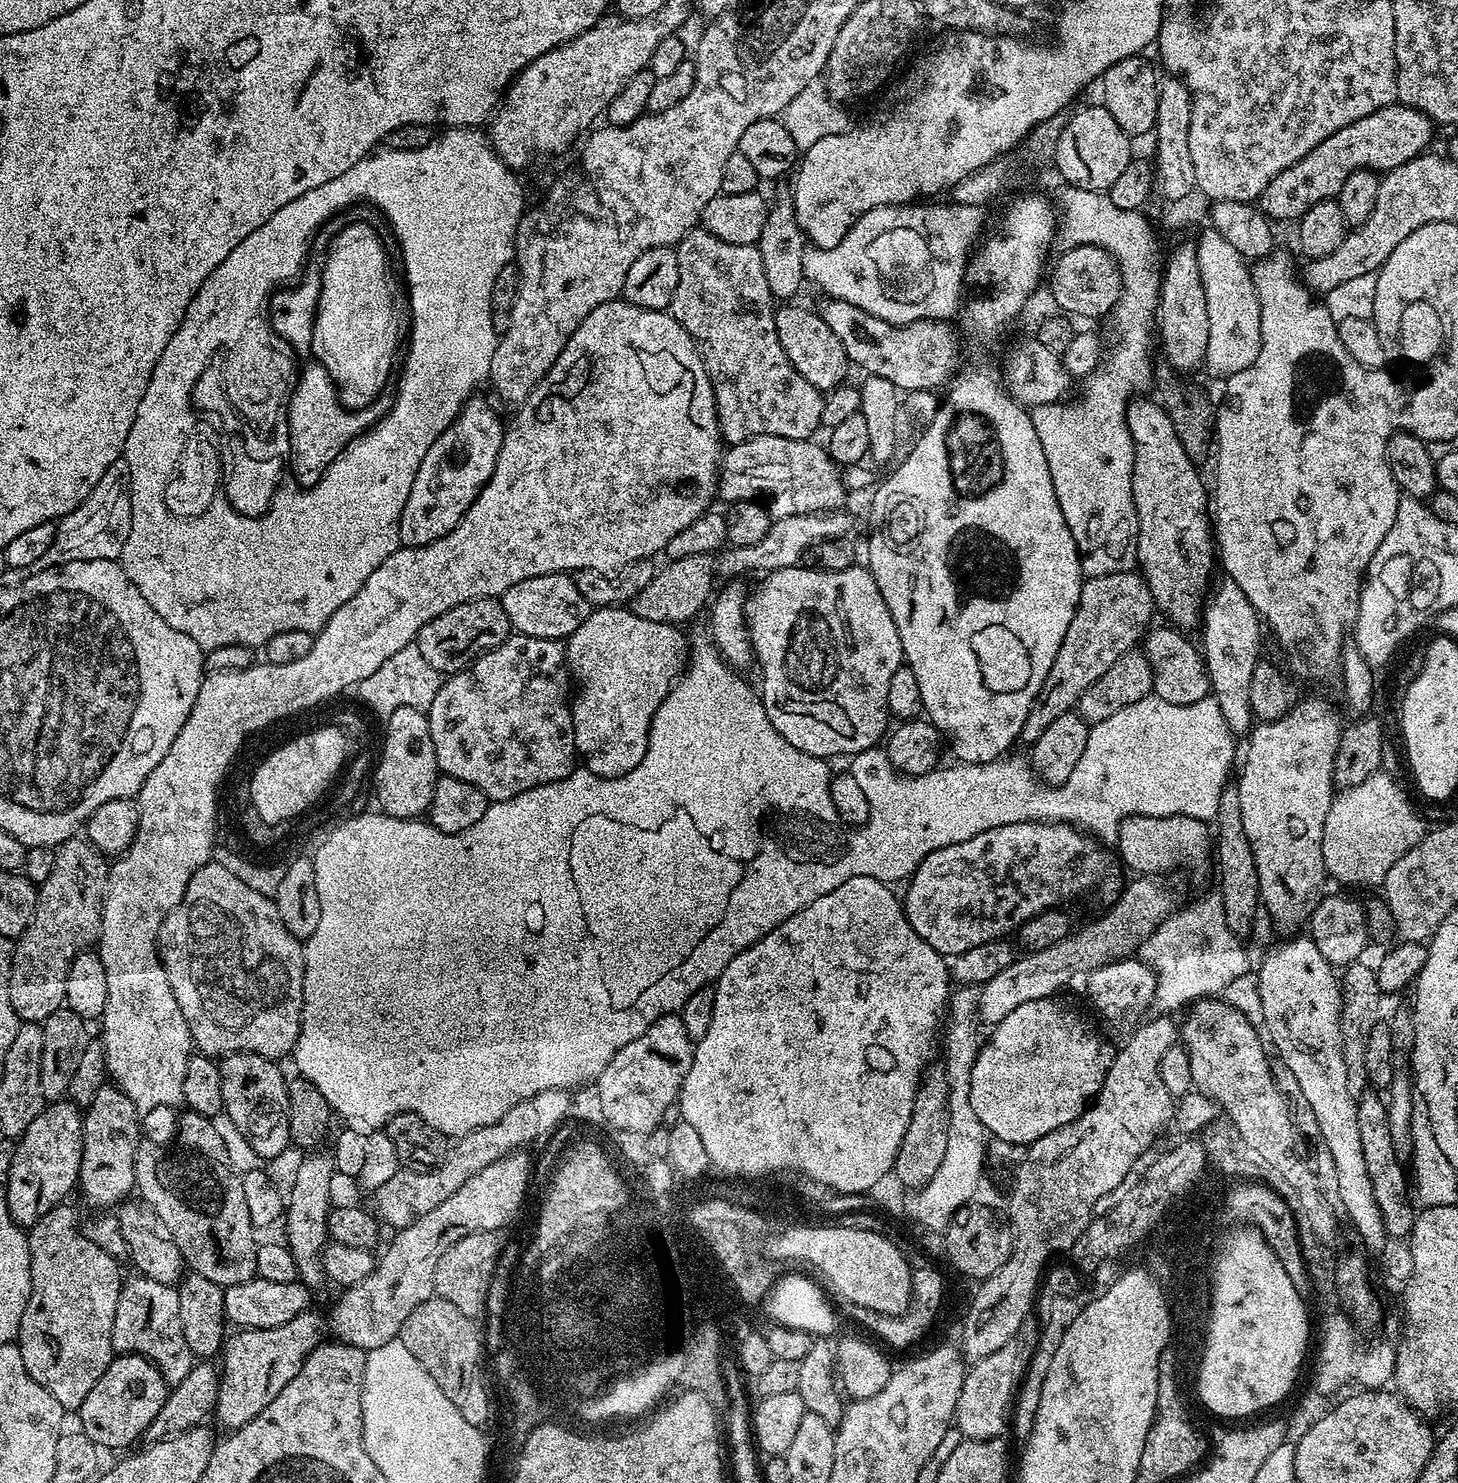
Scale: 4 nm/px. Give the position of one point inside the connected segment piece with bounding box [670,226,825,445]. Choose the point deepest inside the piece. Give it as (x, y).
(724, 301)

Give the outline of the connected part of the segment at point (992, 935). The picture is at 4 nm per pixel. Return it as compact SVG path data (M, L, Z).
M1037 822L1034 824L998 826L994 830L986 830L982 834L978 834L966 842L958 842L957 844L942 846L938 850L934 850L917 866L916 871L912 873L910 879L907 881L907 884L909 883L908 893L903 893L902 907L906 918L910 922L910 926L914 926L918 938L922 938L930 946L934 946L934 950L938 950L941 956L951 958L962 954L966 950L970 950L974 946L982 946L982 942L990 942L991 940L999 940L1007 937L1009 935L1007 932L1015 933L1021 924L1024 924L1038 914L1042 914L1047 908L1055 908L1063 905L1065 903L1063 900L1068 900L1071 896L1080 896L1083 892L1092 892L1095 888L1100 888L1100 900L1104 903L1104 906L1115 904L1120 899L1120 893L1126 887L1126 872L1122 867L1121 861L1113 853L1112 857L1107 851L1111 852L1095 836L1085 834L1081 829L1070 824Z

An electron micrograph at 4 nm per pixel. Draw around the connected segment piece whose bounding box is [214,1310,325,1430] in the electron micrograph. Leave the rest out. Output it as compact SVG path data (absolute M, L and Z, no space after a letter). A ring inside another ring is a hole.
M315 1310L298 1314L282 1326L245 1328L235 1334L237 1336L229 1335L225 1339L222 1349L224 1361L219 1361L218 1364L220 1389L216 1395L214 1416L220 1419L222 1427L228 1428L224 1430L235 1430L246 1426L258 1414L262 1414L262 1410L266 1410L266 1406L270 1406L270 1402L274 1402L274 1398L278 1398L278 1394L282 1394L282 1386L286 1386L286 1382L290 1382L294 1378L294 1374L298 1374L298 1370L302 1370L306 1358L325 1339L324 1320Z

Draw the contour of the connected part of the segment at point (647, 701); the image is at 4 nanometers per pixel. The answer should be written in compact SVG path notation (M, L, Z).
M613 606L611 608L597 608L586 618L586 622L582 622L582 626L578 626L578 630L574 630L574 634L569 636L566 641L566 651L568 653L568 671L571 679L580 689L575 689L574 699L571 701L572 721L574 722L574 742L576 743L576 751L579 759L582 761L583 767L590 769L594 774L598 774L602 778L609 780L610 778L618 778L625 776L630 770L634 770L634 766L638 766L638 762L642 762L642 758L646 754L646 746L648 745L648 735L650 734L650 726L654 714L658 710L658 706L662 706L662 702L668 696L668 691L672 689L673 684L680 679L688 662L690 655L690 644L680 633L681 629L674 624L663 624L662 622L650 622L644 618L640 618L636 613L624 606Z

